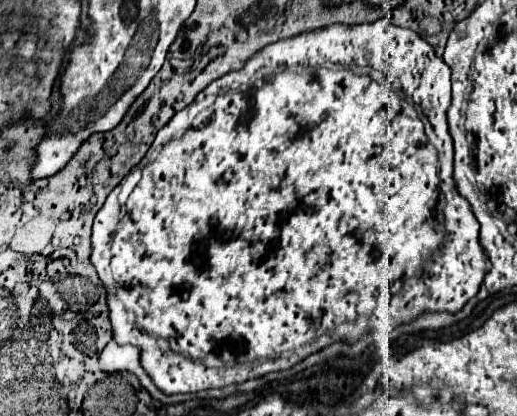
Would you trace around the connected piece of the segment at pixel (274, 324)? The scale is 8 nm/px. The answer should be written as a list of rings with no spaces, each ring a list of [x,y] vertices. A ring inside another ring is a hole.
[[[379,18],[379,20],[375,20],[375,22],[371,22],[371,24],[353,24],[353,26],[349,26],[349,24],[333,24],[333,26],[325,26],[325,28],[319,28],[319,30],[307,30],[307,32],[301,32],[301,34],[297,34],[297,36],[291,36],[291,38],[283,38],[283,40],[279,40],[279,42],[275,42],[275,44],[269,44],[269,46],[265,46],[265,48],[261,48],[261,50],[259,50],[259,52],[255,52],[255,54],[253,54],[253,56],[251,56],[251,58],[249,58],[249,60],[247,60],[247,64],[245,64],[245,66],[243,66],[243,68],[241,68],[241,70],[235,70],[235,72],[229,72],[229,74],[225,74],[225,76],[221,76],[221,78],[219,78],[219,80],[215,80],[215,82],[211,82],[211,84],[209,84],[209,86],[207,86],[207,88],[205,88],[205,89],[204,89],[204,90],[203,90],[203,91],[202,91],[202,92],[200,92],[200,93],[199,93],[199,94],[198,94],[198,95],[197,95],[197,97],[196,97],[196,98],[195,98],[195,100],[193,100],[193,102],[191,102],[191,104],[189,104],[189,106],[185,106],[185,108],[183,108],[183,110],[181,110],[181,112],[177,112],[177,114],[175,114],[175,116],[173,116],[173,118],[171,118],[171,120],[169,120],[169,122],[167,122],[167,124],[165,124],[165,126],[163,126],[163,128],[161,128],[161,130],[159,130],[159,132],[157,132],[157,136],[155,136],[155,140],[154,140],[154,142],[153,142],[153,144],[152,144],[152,146],[151,146],[151,147],[158,147],[158,150],[159,150],[159,151],[160,151],[160,149],[161,149],[161,152],[159,152],[159,156],[157,156],[157,158],[155,158],[155,160],[153,160],[153,162],[150,162],[150,159],[149,159],[149,157],[148,157],[148,155],[147,155],[147,156],[145,156],[145,157],[144,157],[144,158],[143,158],[143,159],[142,159],[142,160],[141,160],[141,162],[140,162],[140,163],[139,163],[139,164],[138,164],[138,165],[137,165],[137,166],[136,166],[136,168],[133,168],[133,170],[132,170],[132,171],[134,171],[134,170],[136,170],[136,169],[137,169],[137,168],[140,168],[140,169],[143,169],[143,178],[141,178],[141,182],[139,182],[139,184],[137,184],[137,186],[135,186],[135,188],[133,188],[133,192],[131,192],[131,194],[129,194],[129,198],[127,198],[127,202],[125,202],[125,206],[123,206],[123,210],[121,210],[121,204],[119,204],[119,202],[117,202],[117,194],[119,194],[119,188],[115,188],[115,190],[113,190],[113,192],[111,192],[111,194],[109,194],[109,196],[107,196],[107,202],[105,202],[105,204],[103,204],[103,208],[101,208],[101,210],[99,210],[99,212],[97,212],[97,216],[95,216],[95,222],[93,222],[93,236],[91,236],[91,250],[97,250],[97,252],[99,252],[99,254],[95,254],[95,252],[93,252],[93,254],[91,254],[91,264],[93,264],[93,266],[107,266],[107,264],[109,264],[109,260],[111,260],[111,272],[113,272],[113,276],[111,276],[111,278],[115,278],[115,280],[117,280],[117,282],[115,282],[115,298],[119,298],[119,300],[121,300],[121,302],[123,302],[123,306],[129,306],[129,308],[131,308],[131,310],[123,310],[123,306],[119,306],[119,300],[111,300],[111,284],[107,284],[107,280],[105,280],[105,288],[107,288],[107,306],[109,306],[109,320],[111,320],[111,328],[113,328],[113,340],[115,340],[115,342],[117,342],[117,344],[133,344],[133,346],[137,346],[137,348],[139,348],[139,350],[141,350],[141,366],[143,366],[143,368],[145,368],[145,372],[147,372],[147,374],[149,374],[149,378],[151,378],[151,380],[153,380],[153,384],[155,384],[155,386],[157,386],[157,388],[159,388],[159,390],[161,390],[161,392],[163,392],[163,394],[191,394],[191,392],[201,392],[201,390],[209,390],[209,388],[225,388],[225,386],[229,386],[229,384],[243,384],[243,382],[247,382],[247,380],[251,380],[251,378],[257,378],[257,376],[263,376],[263,374],[267,374],[267,372],[275,372],[275,370],[289,370],[289,368],[293,368],[293,366],[295,366],[295,364],[299,364],[299,362],[301,362],[301,360],[303,360],[303,356],[305,356],[305,354],[303,354],[303,352],[309,352],[309,354],[313,354],[313,352],[315,352],[315,350],[321,350],[321,348],[325,348],[325,346],[329,346],[329,344],[333,344],[333,342],[337,342],[337,340],[345,340],[345,342],[349,342],[349,344],[353,344],[353,342],[355,342],[355,338],[353,338],[353,336],[351,336],[351,334],[347,334],[347,332],[341,332],[341,334],[335,334],[335,330],[337,330],[337,328],[339,328],[339,326],[343,326],[343,324],[351,324],[351,322],[357,322],[357,320],[359,320],[359,318],[365,318],[365,320],[367,320],[367,322],[371,322],[371,328],[373,328],[373,331],[375,331],[375,330],[376,330],[376,329],[377,329],[377,326],[382,326],[382,325],[381,325],[381,324],[382,324],[382,323],[383,323],[383,324],[386,324],[386,325],[387,325],[387,324],[388,324],[388,331],[391,331],[391,329],[394,329],[394,328],[395,328],[395,327],[397,327],[397,326],[399,326],[399,325],[401,325],[401,324],[405,324],[405,323],[408,323],[408,322],[411,322],[411,321],[413,321],[413,320],[417,320],[417,318],[419,318],[419,316],[421,316],[421,314],[425,314],[425,312],[447,312],[447,314],[457,314],[457,312],[459,312],[459,310],[461,310],[461,308],[463,308],[463,306],[465,306],[465,304],[467,304],[467,302],[469,302],[469,300],[471,300],[471,298],[473,298],[473,296],[475,296],[475,294],[477,294],[477,292],[479,292],[479,286],[481,286],[481,284],[483,284],[483,278],[485,278],[485,274],[487,274],[487,270],[489,270],[489,268],[491,268],[491,262],[489,262],[489,256],[487,256],[487,252],[485,252],[485,248],[483,248],[483,246],[481,246],[481,240],[479,240],[479,222],[477,222],[477,218],[475,218],[475,214],[473,214],[473,213],[472,213],[472,210],[471,210],[471,206],[470,206],[470,204],[469,204],[469,203],[468,203],[468,201],[467,201],[467,200],[465,200],[465,198],[463,198],[463,196],[461,196],[461,194],[459,194],[459,192],[457,192],[457,184],[455,184],[455,180],[453,180],[453,138],[451,138],[451,134],[449,134],[449,124],[447,124],[447,108],[449,108],[449,106],[451,106],[451,68],[449,68],[449,66],[447,66],[447,64],[445,64],[445,60],[443,60],[443,58],[437,58],[437,54],[435,54],[435,50],[433,50],[433,46],[431,46],[431,44],[429,44],[429,42],[425,42],[425,40],[423,40],[423,38],[421,38],[421,36],[419,36],[419,34],[415,34],[415,32],[413,32],[413,30],[409,30],[409,28],[399,28],[399,26],[395,26],[395,24],[391,24],[391,22],[387,22],[387,20],[385,20],[385,18]],[[326,60],[331,60],[331,62],[341,62],[341,64],[343,64],[343,66],[341,66],[341,68],[337,68],[337,70],[333,70],[333,68],[325,68],[325,66],[323,66],[323,64],[324,64],[324,63],[325,63],[325,62],[326,62]],[[351,60],[355,60],[355,62],[357,62],[357,66],[359,66],[359,68],[363,68],[363,66],[367,66],[367,64],[369,64],[369,66],[371,66],[371,68],[379,68],[379,70],[385,70],[385,74],[387,74],[387,80],[389,80],[389,84],[391,84],[391,86],[395,86],[395,90],[405,90],[405,92],[407,92],[407,94],[409,94],[409,96],[413,96],[413,100],[415,100],[415,102],[419,102],[419,104],[421,104],[421,106],[423,106],[423,108],[425,108],[425,110],[427,110],[427,118],[429,118],[429,122],[431,122],[431,124],[433,124],[433,128],[435,128],[435,134],[437,134],[437,140],[435,140],[435,146],[439,146],[439,158],[437,158],[437,148],[435,148],[435,146],[433,146],[433,144],[431,144],[431,142],[429,142],[429,138],[427,138],[427,134],[425,134],[425,124],[423,124],[423,120],[421,120],[421,116],[419,116],[419,112],[417,112],[417,110],[415,110],[415,108],[403,108],[403,106],[401,106],[401,108],[395,108],[395,102],[397,102],[397,100],[399,100],[399,102],[401,102],[401,98],[399,98],[399,94],[395,94],[395,90],[393,90],[393,92],[389,92],[389,94],[387,94],[387,96],[381,96],[381,90],[371,90],[371,78],[369,78],[369,76],[365,76],[365,74],[361,74],[361,72],[359,72],[359,70],[357,70],[357,68],[353,68],[353,66],[349,66],[349,64],[351,64]],[[279,62],[299,62],[299,64],[303,64],[303,70],[301,70],[301,72],[299,72],[299,64],[293,64],[293,66],[287,66],[287,64],[279,64]],[[219,86],[239,86],[239,88],[235,88],[235,90],[221,90],[221,92],[219,92]],[[439,176],[441,176],[441,178],[443,178],[443,194],[445,194],[445,202],[443,202],[443,204],[441,204],[441,208],[439,208],[439,210],[443,210],[443,214],[447,214],[447,218],[445,218],[445,226],[447,226],[447,230],[445,230],[445,239],[444,239],[444,242],[443,242],[443,240],[441,240],[441,236],[443,236],[443,232],[437,232],[437,208],[435,208],[435,206],[437,206],[437,200],[439,200],[439,192],[441,192],[441,180],[439,180]],[[441,249],[442,249],[442,253],[443,253],[443,258],[439,258],[439,254],[437,254],[437,252],[439,252],[439,250],[441,250]],[[403,272],[409,272],[409,274],[410,274],[410,278],[408,278],[408,277],[407,277],[407,276],[405,276],[405,273],[404,273],[404,274],[403,274]],[[159,350],[161,350],[161,352],[163,352],[163,354],[171,354],[171,358],[159,358]]]

